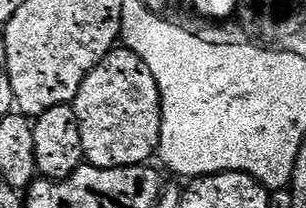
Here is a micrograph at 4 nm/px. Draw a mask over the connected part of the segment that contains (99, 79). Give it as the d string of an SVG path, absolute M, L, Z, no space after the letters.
M117 47L108 53L82 83L74 108L78 115L78 127L82 131L84 161L94 167L117 169L123 165L143 165L147 157L160 147L160 92L150 67L143 59L127 47Z

